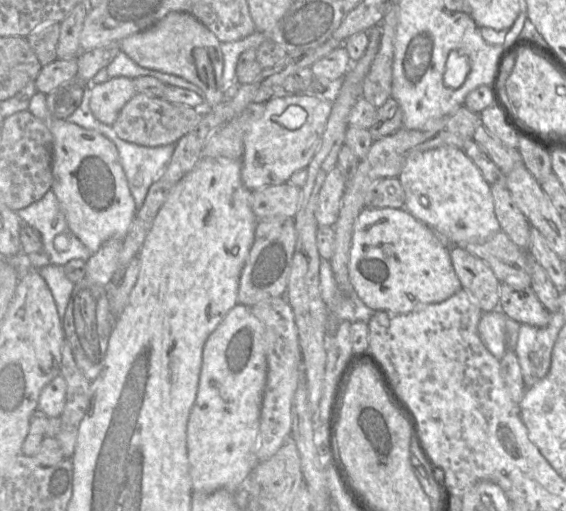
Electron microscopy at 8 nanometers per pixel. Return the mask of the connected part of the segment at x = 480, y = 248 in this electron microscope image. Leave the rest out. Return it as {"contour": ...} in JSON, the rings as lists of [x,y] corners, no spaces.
{"contour":[[[499,231],[484,242],[455,244],[482,259],[503,283],[531,286],[531,275],[526,251],[520,249],[503,232]]]}

